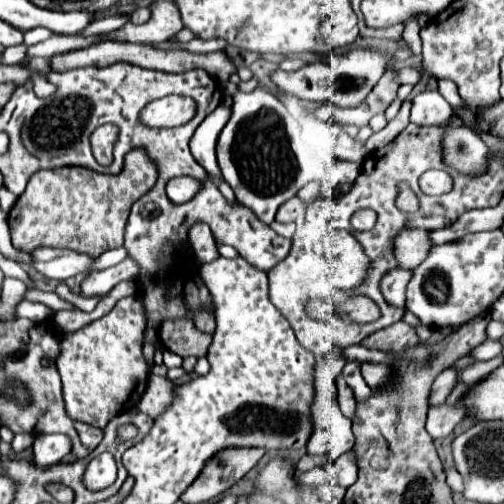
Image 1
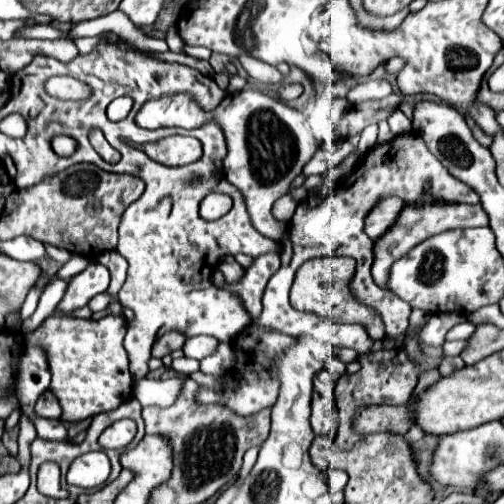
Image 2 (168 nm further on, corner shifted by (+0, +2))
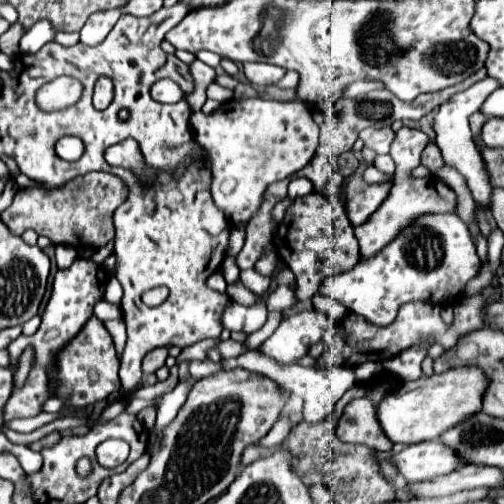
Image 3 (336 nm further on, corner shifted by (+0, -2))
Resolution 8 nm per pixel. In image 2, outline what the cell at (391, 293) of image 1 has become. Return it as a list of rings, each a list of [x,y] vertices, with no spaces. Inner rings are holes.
[[[425,187],[423,199],[417,199],[415,203],[405,203],[403,205],[403,211],[399,213],[399,219],[395,221],[395,227],[391,227],[391,231],[387,231],[387,235],[383,235],[383,239],[375,239],[375,243],[373,243],[375,263],[371,265],[373,281],[381,289],[385,289],[391,263],[397,261],[399,257],[403,257],[417,243],[429,239],[431,235],[437,235],[437,233],[447,231],[447,229],[457,229],[457,227],[485,227],[485,225],[489,225],[487,213],[483,211],[483,207],[479,203],[471,205],[471,203],[435,201],[433,197],[429,197],[429,187]]]

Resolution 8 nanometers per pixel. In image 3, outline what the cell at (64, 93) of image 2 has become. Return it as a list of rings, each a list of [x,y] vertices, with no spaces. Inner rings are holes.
[[[99,79],[93,91],[93,105],[97,109],[105,109],[113,99],[113,89],[111,89],[111,79]]]

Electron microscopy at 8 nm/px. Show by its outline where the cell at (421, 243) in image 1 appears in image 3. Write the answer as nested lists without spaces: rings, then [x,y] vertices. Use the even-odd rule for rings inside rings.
[[[359,167],[355,175],[343,181],[343,193],[347,195],[347,217],[351,219],[353,227],[363,225],[371,217],[371,213],[381,207],[393,187],[393,179],[369,185],[361,181],[361,173],[363,167]]]

